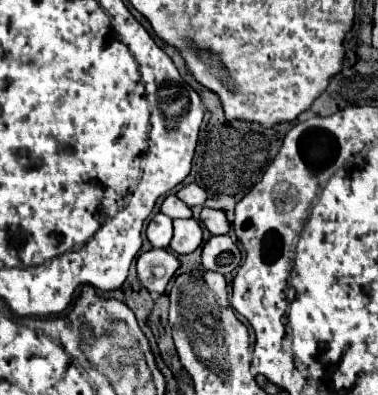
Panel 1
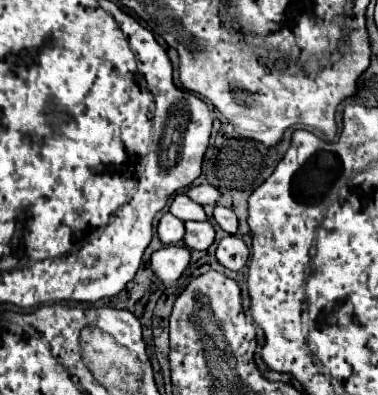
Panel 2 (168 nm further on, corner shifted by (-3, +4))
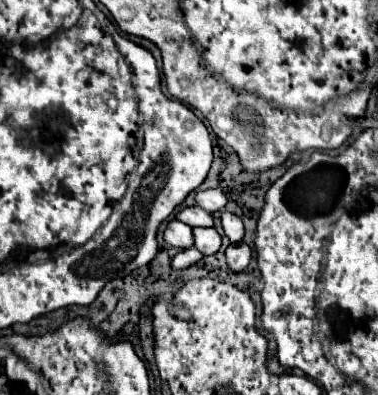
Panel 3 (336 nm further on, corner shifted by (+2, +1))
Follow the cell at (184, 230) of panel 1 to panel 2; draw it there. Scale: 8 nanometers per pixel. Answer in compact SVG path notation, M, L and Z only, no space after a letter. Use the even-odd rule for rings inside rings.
M184 222L186 234L182 238L184 246L190 250L206 250L214 242L214 228L210 222Z

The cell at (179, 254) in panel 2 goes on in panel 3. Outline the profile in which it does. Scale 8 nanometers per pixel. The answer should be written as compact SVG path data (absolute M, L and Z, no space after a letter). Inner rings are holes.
M191 247L191 249L185 249L185 251L177 253L175 259L173 259L173 263L171 263L171 267L173 267L173 269L187 269L187 267L199 263L201 259L203 259L203 253L201 253L199 249Z

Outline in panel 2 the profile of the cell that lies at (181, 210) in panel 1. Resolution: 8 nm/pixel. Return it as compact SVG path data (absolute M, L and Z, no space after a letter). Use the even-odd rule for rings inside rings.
M176 194L172 204L170 204L170 212L180 218L180 220L206 220L206 214L202 210L200 204L192 202L186 194Z

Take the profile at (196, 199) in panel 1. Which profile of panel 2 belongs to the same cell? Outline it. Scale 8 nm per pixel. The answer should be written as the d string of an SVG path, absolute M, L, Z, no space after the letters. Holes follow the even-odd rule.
M200 184L200 186L194 186L188 190L188 196L198 202L198 204L216 204L218 198L220 198L220 192L212 186L212 184Z

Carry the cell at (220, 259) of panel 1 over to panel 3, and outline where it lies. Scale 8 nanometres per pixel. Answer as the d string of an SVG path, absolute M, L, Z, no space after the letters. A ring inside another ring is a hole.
M231 243L225 251L225 257L227 257L227 263L229 267L239 273L243 269L247 269L249 261L251 261L251 247L245 245L245 243Z

